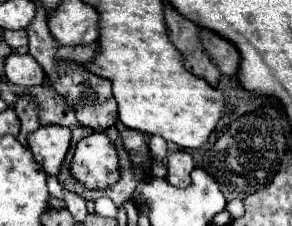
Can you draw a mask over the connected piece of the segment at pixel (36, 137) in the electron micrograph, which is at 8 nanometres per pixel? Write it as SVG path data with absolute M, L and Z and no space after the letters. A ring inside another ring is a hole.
M40 125L28 135L28 147L48 175L60 175L62 161L70 147L70 137L70 129L60 125Z

